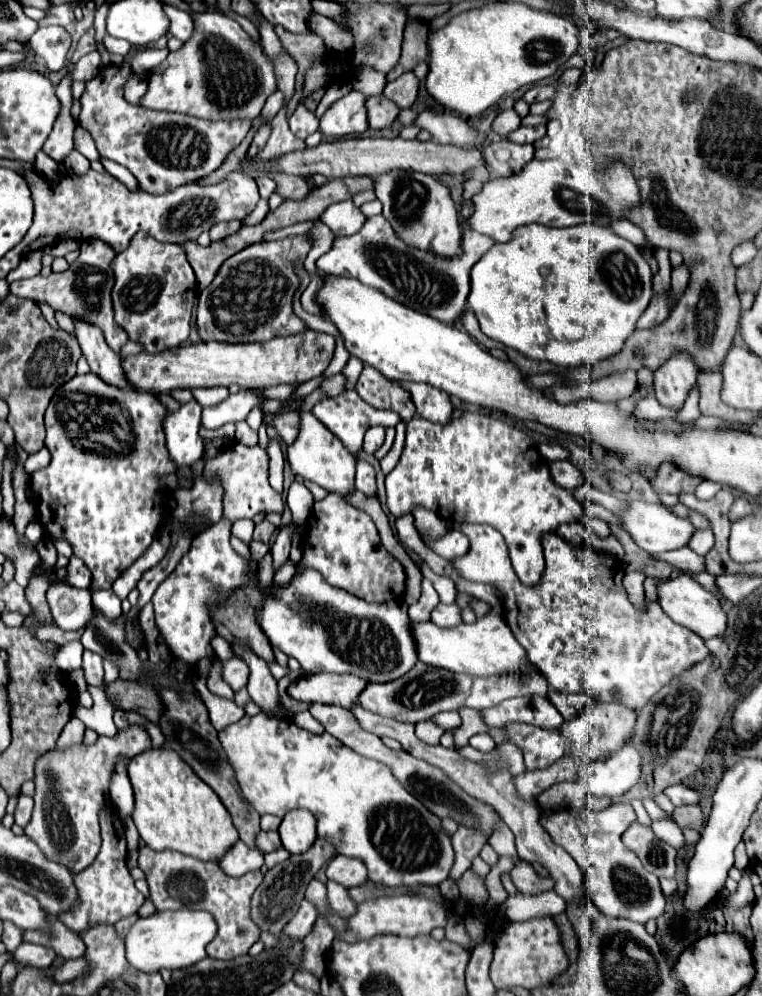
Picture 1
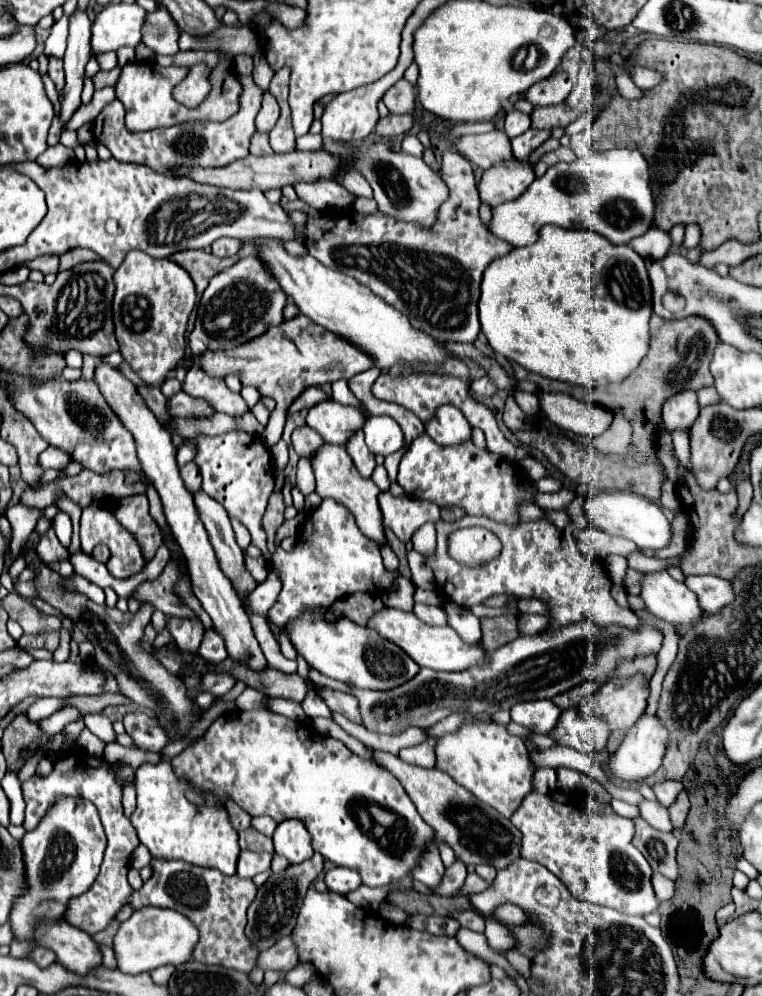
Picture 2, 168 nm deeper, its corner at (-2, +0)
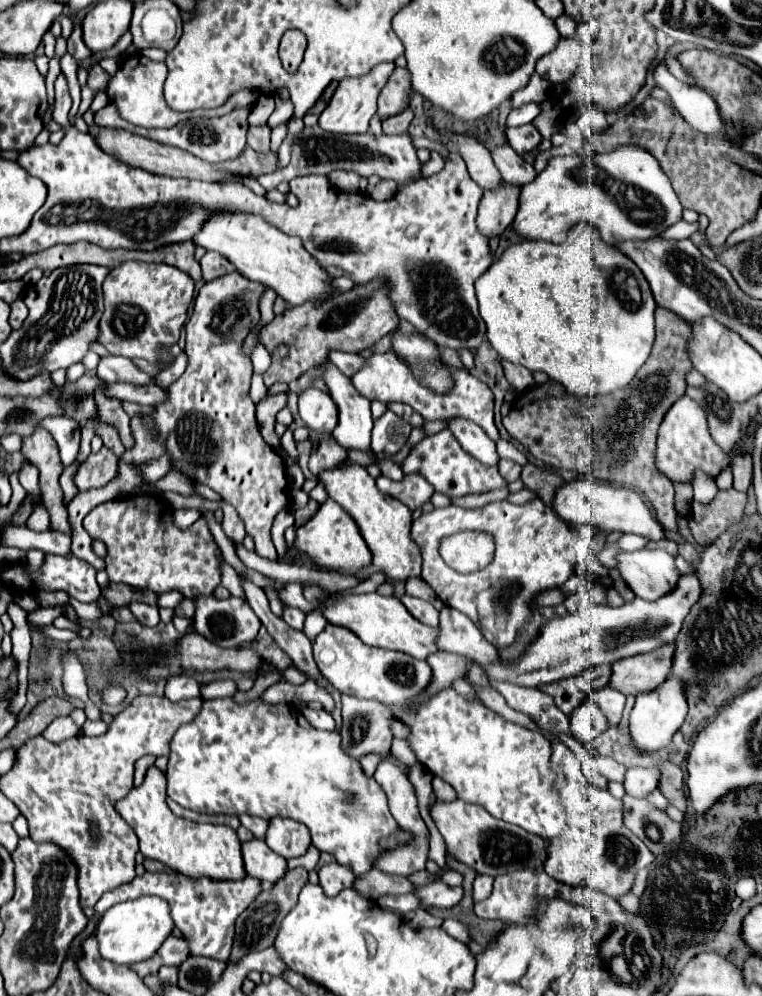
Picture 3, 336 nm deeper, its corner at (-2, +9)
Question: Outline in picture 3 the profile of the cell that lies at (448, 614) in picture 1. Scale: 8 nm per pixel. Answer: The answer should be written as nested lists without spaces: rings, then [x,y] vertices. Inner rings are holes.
[[[401,596],[401,604],[409,610],[409,614],[413,614],[413,618],[417,618],[419,622],[427,624],[427,626],[437,626],[437,618],[439,618],[439,612],[425,600],[419,600],[419,598],[413,598],[413,596]]]

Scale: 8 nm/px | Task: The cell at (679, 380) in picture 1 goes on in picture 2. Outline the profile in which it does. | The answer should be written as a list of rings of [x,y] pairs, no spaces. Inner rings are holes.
[[[681,391],[681,395],[671,395],[663,403],[663,421],[667,431],[673,429],[689,431],[697,415],[699,415],[699,405],[695,391]]]

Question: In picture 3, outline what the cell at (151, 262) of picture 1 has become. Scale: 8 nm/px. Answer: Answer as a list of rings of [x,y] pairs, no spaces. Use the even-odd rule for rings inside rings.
[[[125,262],[109,272],[103,282],[103,294],[105,312],[99,322],[97,342],[113,356],[145,358],[159,366],[157,346],[177,344],[189,304],[193,302],[193,280],[189,274],[167,264]]]

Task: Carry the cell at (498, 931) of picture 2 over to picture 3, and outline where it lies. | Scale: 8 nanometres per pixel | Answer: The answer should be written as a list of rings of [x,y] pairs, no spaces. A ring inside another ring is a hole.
[[[446,919],[442,927],[449,935],[461,942],[469,943],[473,941],[467,926],[457,920]]]

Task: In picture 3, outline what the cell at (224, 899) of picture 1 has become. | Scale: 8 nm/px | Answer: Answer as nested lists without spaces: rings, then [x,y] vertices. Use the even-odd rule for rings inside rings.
[[[145,872],[143,876],[137,876],[135,880],[131,880],[129,884],[123,884],[117,890],[101,896],[101,900],[95,906],[95,916],[89,920],[85,930],[81,934],[77,934],[77,938],[73,938],[71,952],[75,956],[81,956],[81,942],[93,934],[95,922],[111,906],[115,906],[119,902],[135,900],[135,898],[145,896],[145,894],[151,894],[151,896],[163,898],[169,904],[175,928],[179,928],[185,934],[191,954],[211,956],[215,960],[227,962],[229,952],[231,952],[231,944],[233,944],[233,936],[235,936],[235,920],[257,898],[259,892],[261,892],[261,882],[257,878],[251,878],[251,876],[247,876],[243,880],[237,880],[237,882],[215,882],[215,880],[209,880],[209,878],[193,880],[193,878],[187,878],[183,874],[171,876],[171,874],[165,874],[165,872],[161,872],[161,874]]]

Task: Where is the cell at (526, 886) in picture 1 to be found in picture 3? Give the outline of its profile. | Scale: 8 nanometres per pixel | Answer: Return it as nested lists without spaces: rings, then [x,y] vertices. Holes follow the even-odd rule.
[[[437,880],[437,882],[425,884],[425,886],[413,884],[413,894],[419,898],[423,910],[429,910],[433,906],[435,908],[453,908],[461,900],[463,888],[461,886],[451,888],[443,880]]]

